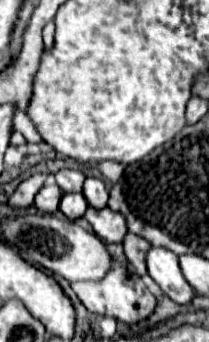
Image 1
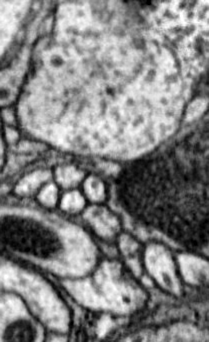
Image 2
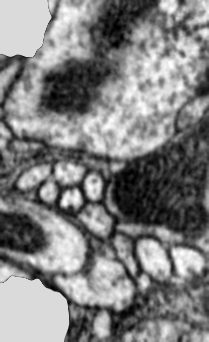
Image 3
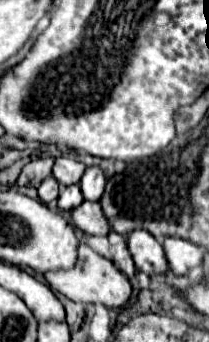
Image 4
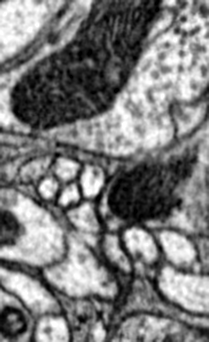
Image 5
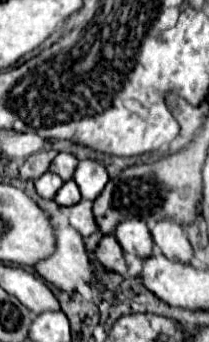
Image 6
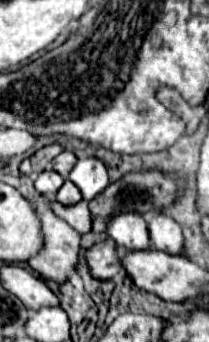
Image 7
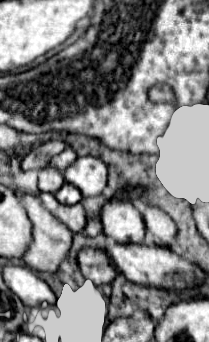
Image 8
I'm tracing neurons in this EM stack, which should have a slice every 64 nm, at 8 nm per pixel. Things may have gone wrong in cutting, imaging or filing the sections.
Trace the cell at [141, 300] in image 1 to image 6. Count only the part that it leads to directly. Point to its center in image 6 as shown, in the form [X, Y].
[68, 264]

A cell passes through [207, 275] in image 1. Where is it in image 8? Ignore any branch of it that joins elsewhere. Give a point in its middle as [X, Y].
[159, 223]

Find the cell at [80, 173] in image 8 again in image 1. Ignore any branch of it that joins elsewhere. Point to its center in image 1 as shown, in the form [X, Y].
[95, 191]

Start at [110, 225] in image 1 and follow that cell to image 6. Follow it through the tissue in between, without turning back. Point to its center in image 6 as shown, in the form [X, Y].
[80, 216]

